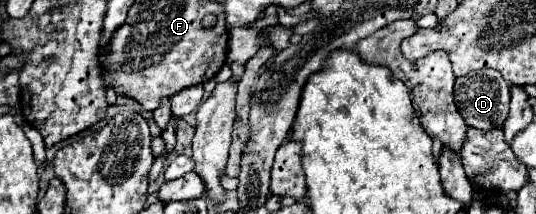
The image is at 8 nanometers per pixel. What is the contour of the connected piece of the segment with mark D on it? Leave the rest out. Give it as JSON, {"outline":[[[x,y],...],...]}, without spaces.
{"outline":[[[480,69],[472,71],[464,77],[456,79],[454,85],[454,97],[456,97],[456,107],[464,121],[470,127],[476,129],[490,129],[494,125],[502,125],[506,115],[508,115],[508,99],[510,99],[510,85],[502,79],[502,75],[494,69]]]}

